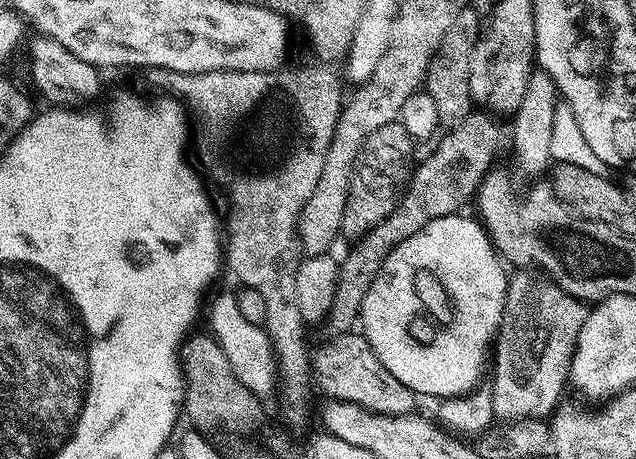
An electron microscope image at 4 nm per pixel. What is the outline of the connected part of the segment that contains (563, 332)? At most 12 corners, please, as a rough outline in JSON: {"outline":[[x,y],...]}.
{"outline":[[509,279],[491,354],[493,416],[558,409],[586,303]]}

